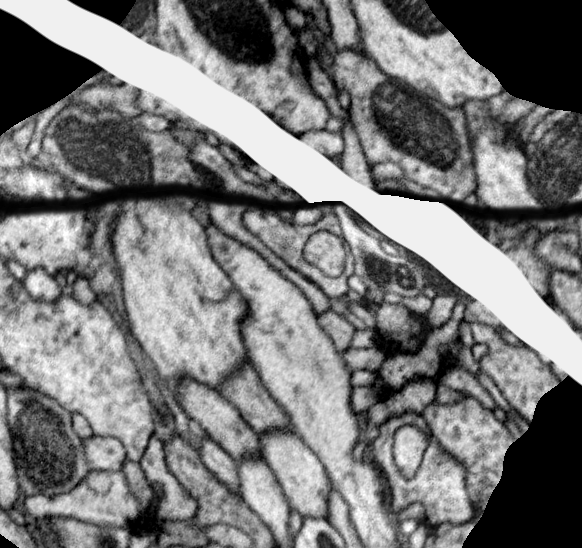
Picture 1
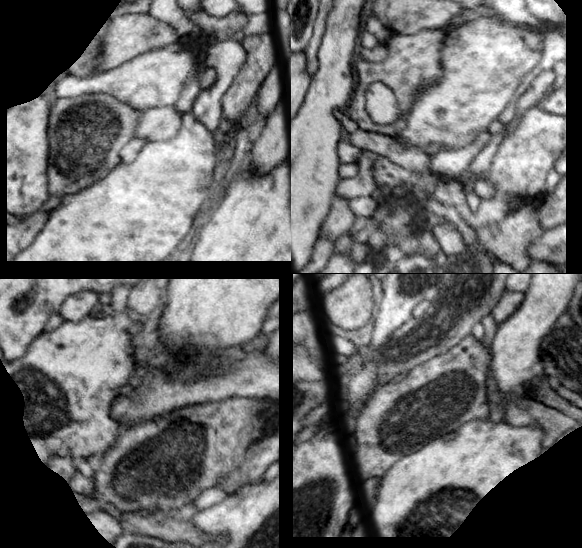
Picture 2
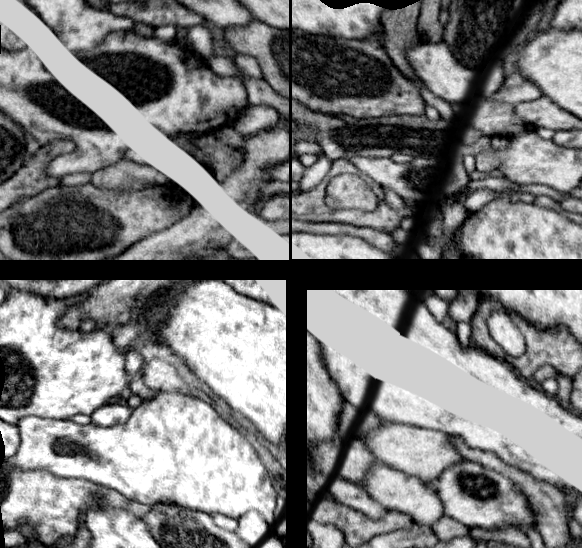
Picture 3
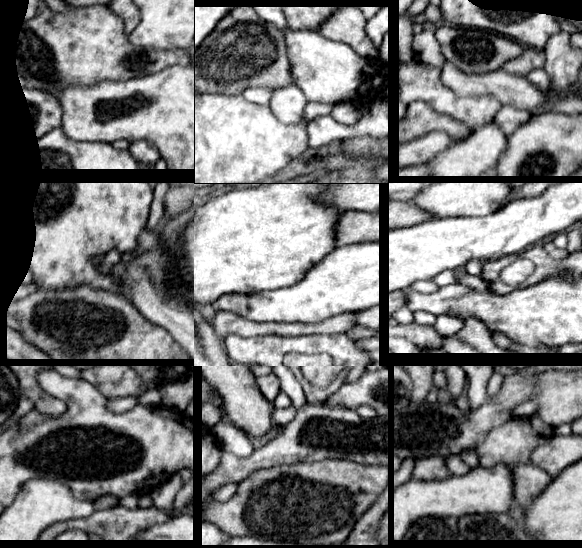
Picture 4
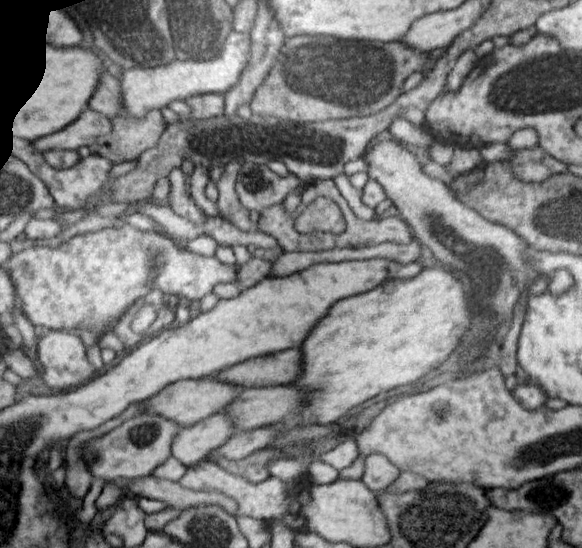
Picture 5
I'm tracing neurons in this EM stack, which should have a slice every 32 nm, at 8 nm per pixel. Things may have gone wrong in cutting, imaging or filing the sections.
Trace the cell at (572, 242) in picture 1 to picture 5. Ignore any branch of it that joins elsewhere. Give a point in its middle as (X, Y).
(107, 101)

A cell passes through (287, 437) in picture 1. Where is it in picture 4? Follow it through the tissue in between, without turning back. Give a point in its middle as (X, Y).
(472, 194)

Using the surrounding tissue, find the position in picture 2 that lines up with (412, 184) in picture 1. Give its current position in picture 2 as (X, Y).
(420, 362)

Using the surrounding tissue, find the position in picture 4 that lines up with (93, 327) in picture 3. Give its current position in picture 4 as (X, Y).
(118, 253)

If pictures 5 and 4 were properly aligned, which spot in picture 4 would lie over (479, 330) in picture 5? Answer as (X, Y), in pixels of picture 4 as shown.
(184, 226)

